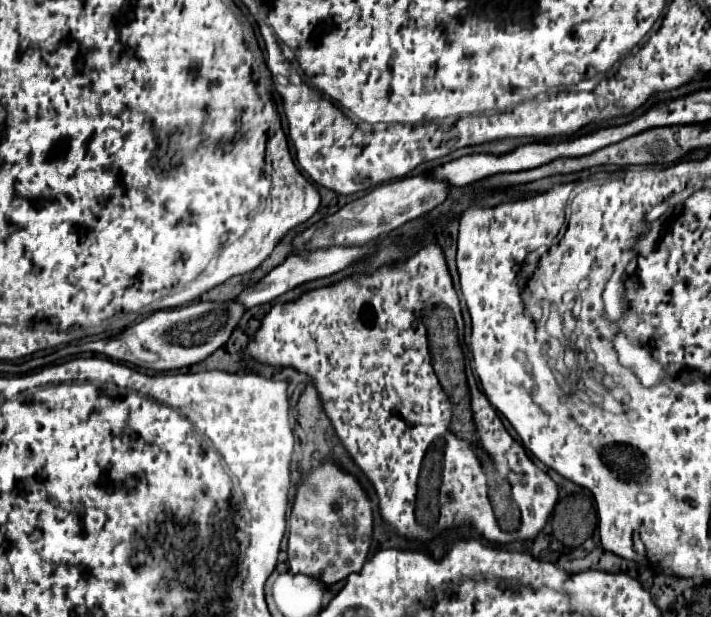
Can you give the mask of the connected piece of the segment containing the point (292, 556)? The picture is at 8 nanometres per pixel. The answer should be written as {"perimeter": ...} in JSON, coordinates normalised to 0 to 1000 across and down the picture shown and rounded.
{"perimeter":[[[464,749],[450,752],[419,788],[405,836],[405,914],[414,930],[433,930],[459,947],[504,927],[523,875],[523,814],[506,784]]]}

